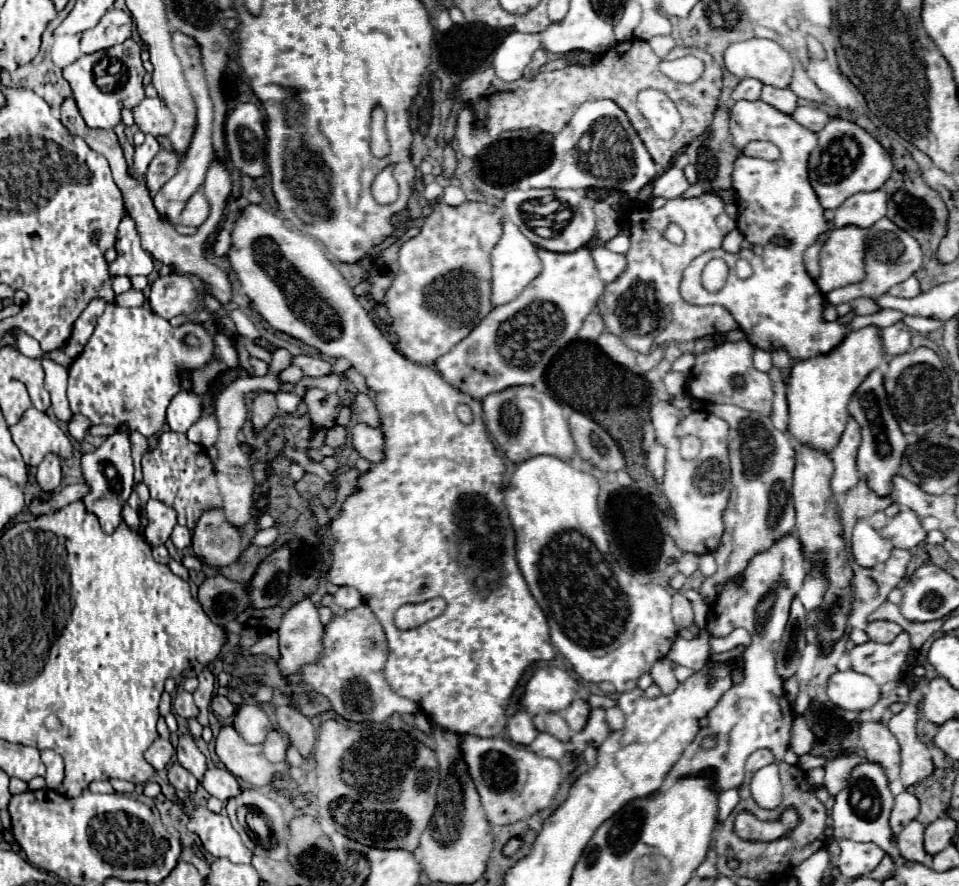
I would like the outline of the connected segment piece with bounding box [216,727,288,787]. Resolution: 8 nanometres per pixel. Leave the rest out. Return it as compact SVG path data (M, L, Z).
M222 727L216 739L216 755L226 769L248 785L262 787L270 783L270 777L280 771L286 773L286 763L270 763L262 755L262 745L248 745L234 727Z

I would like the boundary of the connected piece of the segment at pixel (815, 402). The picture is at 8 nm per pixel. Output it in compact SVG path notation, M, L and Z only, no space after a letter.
M864 327L852 331L832 353L812 357L808 361L798 361L792 367L788 379L788 433L800 443L812 449L830 453L846 427L848 421L848 401L858 385L866 379L870 371L880 367L884 359L882 341L876 327Z

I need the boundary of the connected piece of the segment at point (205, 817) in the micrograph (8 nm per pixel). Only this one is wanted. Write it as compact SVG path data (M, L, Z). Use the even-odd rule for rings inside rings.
M184 803L184 813L190 819L190 829L198 835L200 845L214 857L226 857L232 863L250 863L252 853L242 843L240 833L232 827L226 815L216 815L206 807Z

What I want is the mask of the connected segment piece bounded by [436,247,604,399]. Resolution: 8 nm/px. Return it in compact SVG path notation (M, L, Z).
M588 247L572 253L538 249L538 257L542 261L542 273L514 301L494 307L466 339L436 361L438 373L462 393L484 399L508 387L534 385L544 377L556 351L578 337L582 321L596 309L604 281L598 277Z

